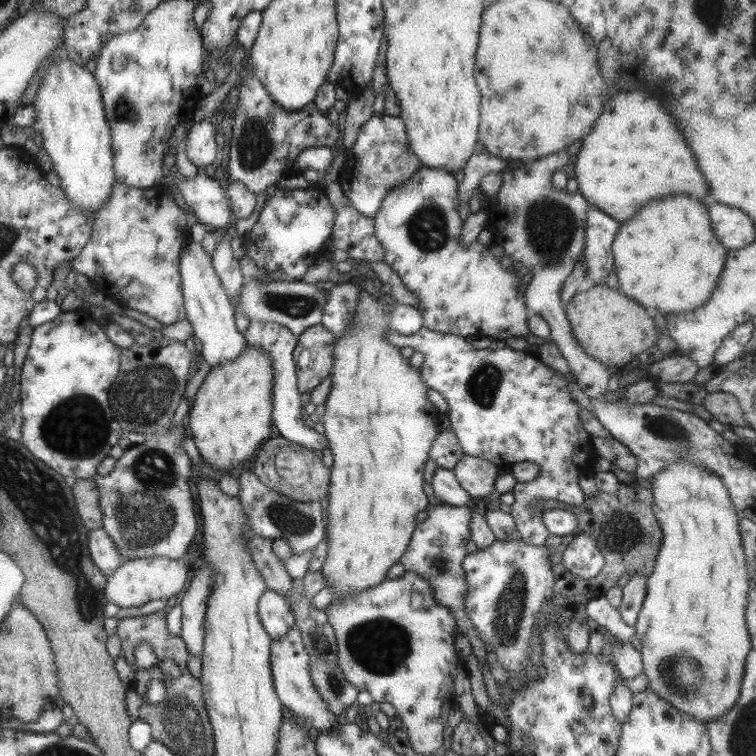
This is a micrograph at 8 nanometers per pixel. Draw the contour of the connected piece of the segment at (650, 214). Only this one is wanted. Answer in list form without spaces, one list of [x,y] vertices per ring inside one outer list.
[[[665,196],[641,205],[629,220],[620,223],[611,243],[618,290],[652,314],[683,313],[707,301],[725,262],[726,248],[713,234],[707,207],[690,196]]]

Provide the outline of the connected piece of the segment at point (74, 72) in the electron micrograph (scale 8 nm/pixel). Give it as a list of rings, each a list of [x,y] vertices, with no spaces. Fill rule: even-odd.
[[[62,56],[43,74],[32,105],[35,118],[30,127],[41,137],[43,150],[60,180],[59,190],[63,190],[71,206],[93,215],[109,198],[115,181],[111,134],[97,82],[84,66]]]

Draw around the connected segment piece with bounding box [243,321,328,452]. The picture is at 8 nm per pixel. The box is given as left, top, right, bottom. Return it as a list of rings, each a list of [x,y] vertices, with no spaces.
[[[253,321],[243,333],[245,343],[254,347],[261,347],[264,353],[269,355],[272,360],[272,371],[274,374],[272,380],[272,423],[277,430],[279,437],[289,442],[305,446],[309,450],[320,452],[323,448],[328,447],[327,439],[324,434],[319,434],[314,429],[305,428],[303,425],[304,413],[299,400],[297,390],[297,379],[295,376],[295,363],[293,362],[293,349],[297,341],[289,331],[275,322]]]

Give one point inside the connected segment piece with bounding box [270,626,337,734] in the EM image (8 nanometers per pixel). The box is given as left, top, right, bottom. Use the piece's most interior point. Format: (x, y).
(289, 667)

